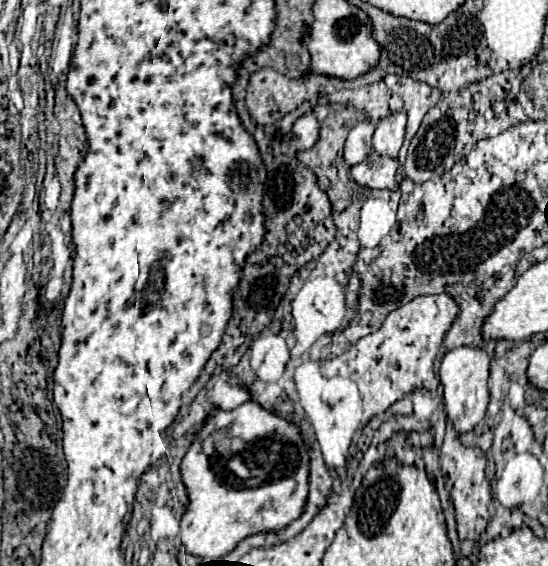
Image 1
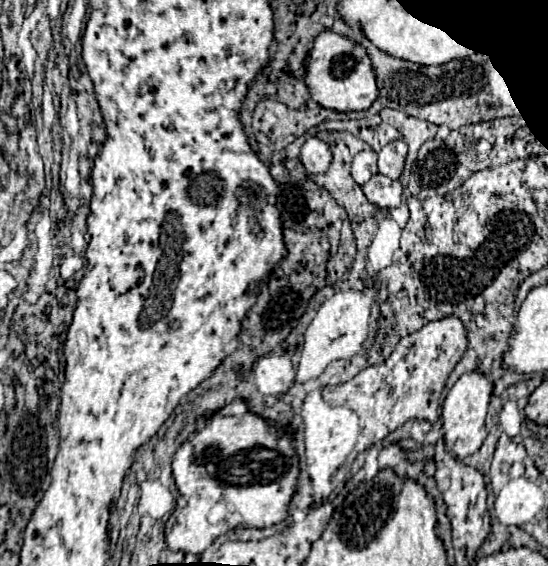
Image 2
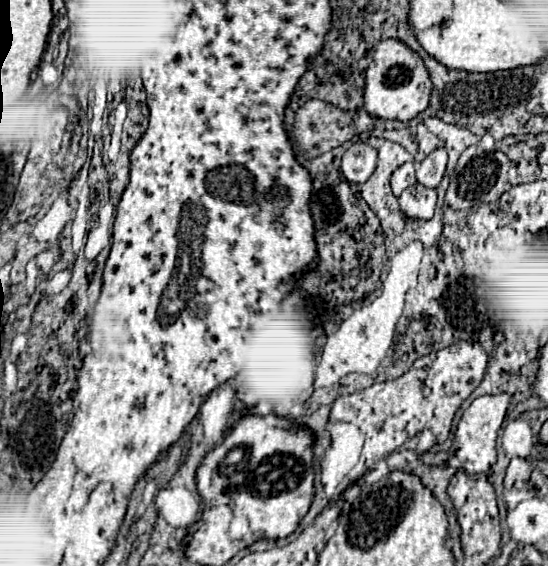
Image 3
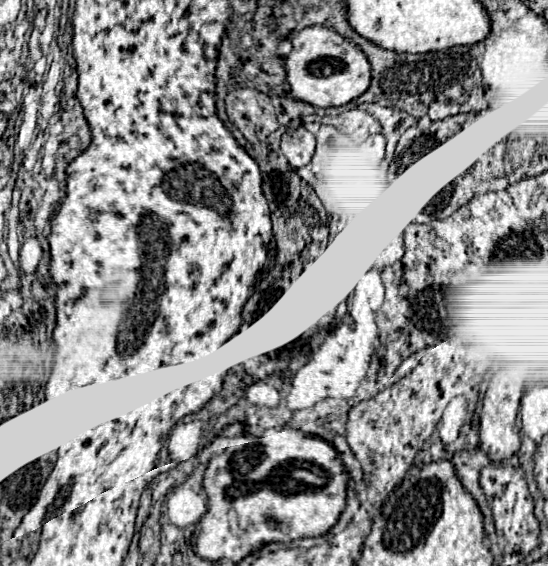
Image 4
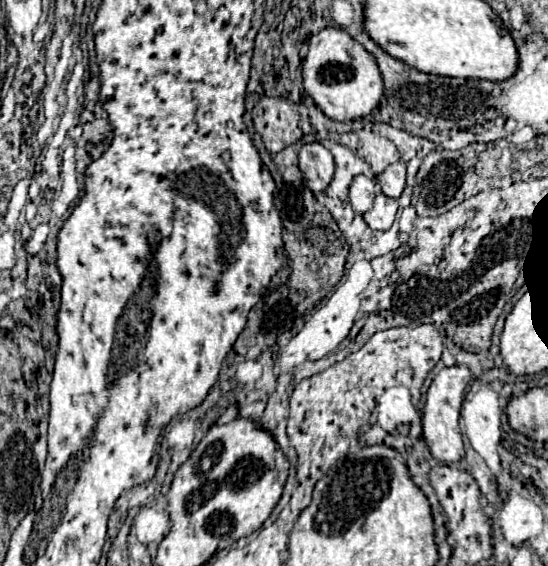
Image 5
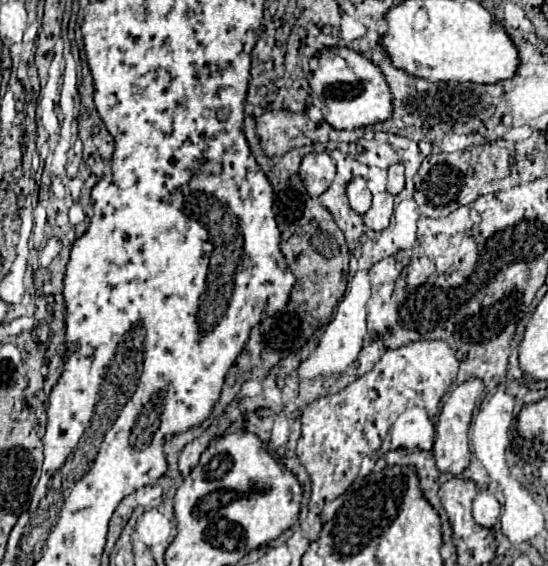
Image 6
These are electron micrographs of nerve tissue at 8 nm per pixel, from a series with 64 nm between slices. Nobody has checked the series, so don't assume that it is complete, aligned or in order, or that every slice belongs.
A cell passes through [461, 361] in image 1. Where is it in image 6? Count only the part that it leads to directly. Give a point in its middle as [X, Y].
[452, 455]

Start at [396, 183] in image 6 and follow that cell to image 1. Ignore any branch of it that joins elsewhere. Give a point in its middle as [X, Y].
[389, 135]

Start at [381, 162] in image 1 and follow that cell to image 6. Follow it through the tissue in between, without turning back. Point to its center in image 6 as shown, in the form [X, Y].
[378, 218]

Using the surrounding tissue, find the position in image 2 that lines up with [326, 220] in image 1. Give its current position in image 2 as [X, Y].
[339, 234]

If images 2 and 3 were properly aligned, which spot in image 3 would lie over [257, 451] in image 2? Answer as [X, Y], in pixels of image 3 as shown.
[275, 460]

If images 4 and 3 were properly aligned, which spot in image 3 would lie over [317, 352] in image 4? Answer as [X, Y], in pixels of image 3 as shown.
[350, 327]

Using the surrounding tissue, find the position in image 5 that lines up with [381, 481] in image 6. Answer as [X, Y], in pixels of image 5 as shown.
[372, 455]

